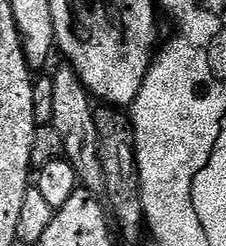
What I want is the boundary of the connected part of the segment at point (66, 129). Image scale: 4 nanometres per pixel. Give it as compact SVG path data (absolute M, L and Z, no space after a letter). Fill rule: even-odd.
M63 67L57 73L51 74L54 83L54 119L52 125L62 135L62 147L64 148L64 160L74 167L77 182L90 193L97 195L104 192L104 180L102 179L102 159L98 155L98 127L94 123L93 98L87 87L78 79L76 72L71 67Z

